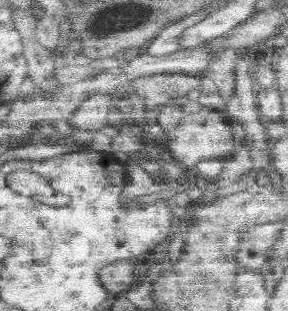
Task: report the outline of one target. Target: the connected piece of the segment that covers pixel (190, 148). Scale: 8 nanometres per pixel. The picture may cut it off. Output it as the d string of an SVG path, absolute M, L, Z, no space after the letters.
M202 108L199 114L185 114L183 120L180 122L181 124L178 123L173 130L168 131L169 146L171 146L173 152L168 153L166 156L175 154L175 158L179 158L179 160L185 164L185 167L189 166L189 168L192 168L193 166L191 166L191 164L197 164L199 159L203 160L203 158L211 158L211 156L223 156L223 152L233 150L233 146L235 146L235 144L231 144L233 137L231 128L223 124L223 120L219 118L219 114L216 112L207 112L207 109Z

